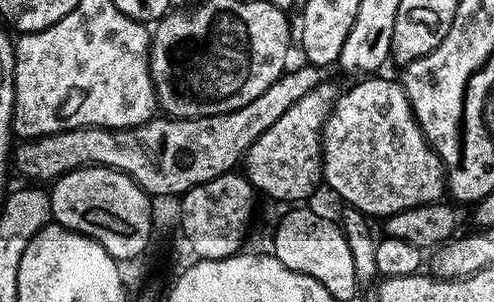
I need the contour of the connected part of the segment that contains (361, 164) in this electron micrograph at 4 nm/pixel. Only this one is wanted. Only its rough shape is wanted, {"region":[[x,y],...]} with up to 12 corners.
{"region":[[403,83],[337,95],[323,183],[368,218],[446,192]]}

